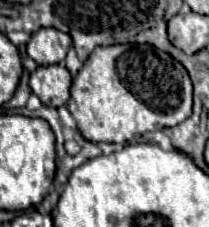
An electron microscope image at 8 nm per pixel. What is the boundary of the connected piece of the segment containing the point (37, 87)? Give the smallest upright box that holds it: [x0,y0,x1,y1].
[30,64,72,108]

